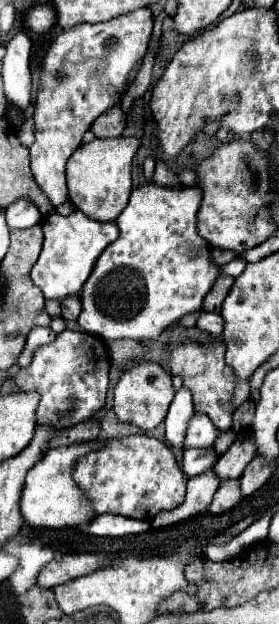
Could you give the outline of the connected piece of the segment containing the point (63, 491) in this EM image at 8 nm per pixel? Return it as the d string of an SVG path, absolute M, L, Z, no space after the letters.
M96 439L86 443L74 443L74 445L62 445L54 447L50 453L44 455L42 461L38 461L26 475L26 485L22 491L20 511L28 525L32 527L48 527L48 529L64 529L64 527L80 527L90 523L94 517L90 517L90 501L86 501L86 493L74 485L74 463L78 463L80 457L84 457L88 451L96 451L110 443L110 439Z

